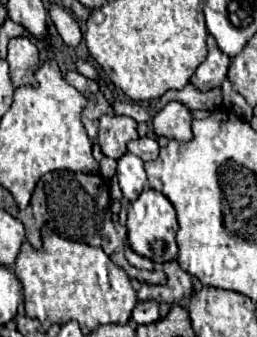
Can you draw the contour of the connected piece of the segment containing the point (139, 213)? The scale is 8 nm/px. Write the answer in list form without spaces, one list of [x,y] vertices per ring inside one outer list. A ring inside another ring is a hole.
[[[144,190],[128,208],[128,242],[130,248],[154,262],[170,262],[176,260],[178,256],[178,246],[176,246],[176,232],[178,232],[178,222],[176,222],[176,212],[172,202],[156,190]]]

